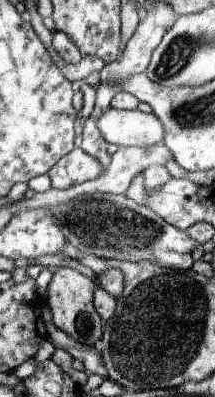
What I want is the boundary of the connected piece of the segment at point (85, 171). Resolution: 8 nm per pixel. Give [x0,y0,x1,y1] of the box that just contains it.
[47,148,102,190]

